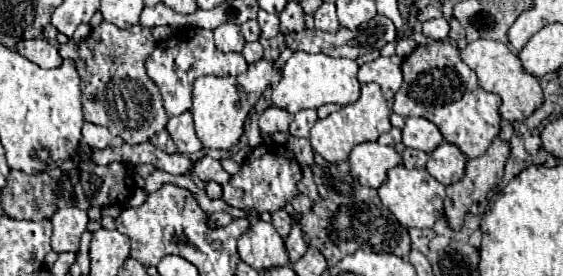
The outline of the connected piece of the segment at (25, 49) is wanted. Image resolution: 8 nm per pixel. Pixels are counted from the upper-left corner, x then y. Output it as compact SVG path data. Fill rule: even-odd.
M46 38L22 40L16 44L16 50L42 68L56 68L62 64L62 58L60 58L56 46L52 46Z

